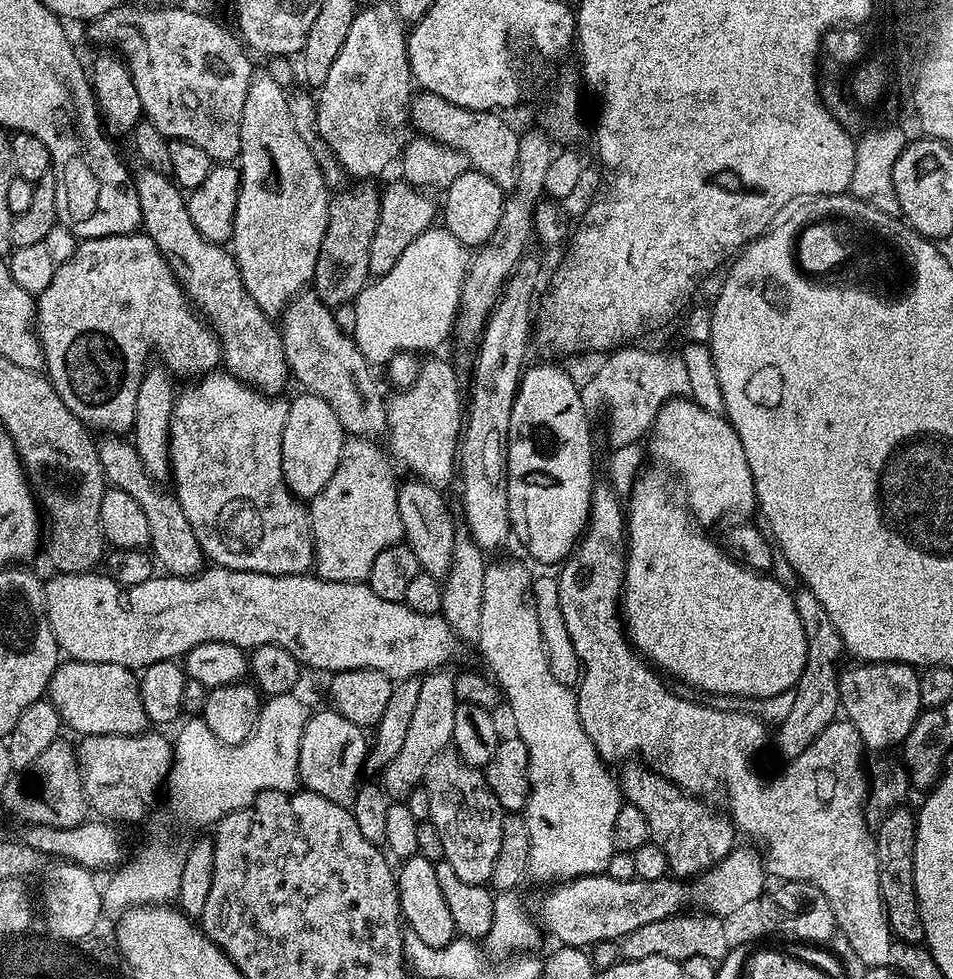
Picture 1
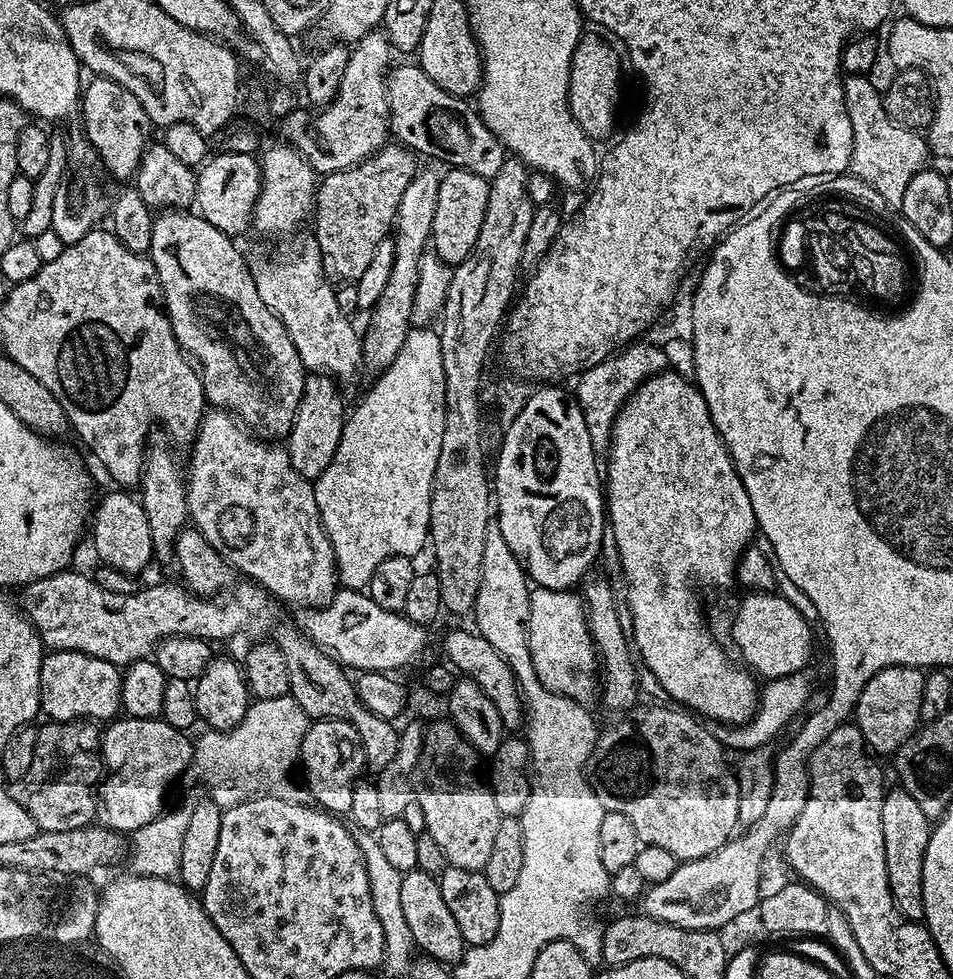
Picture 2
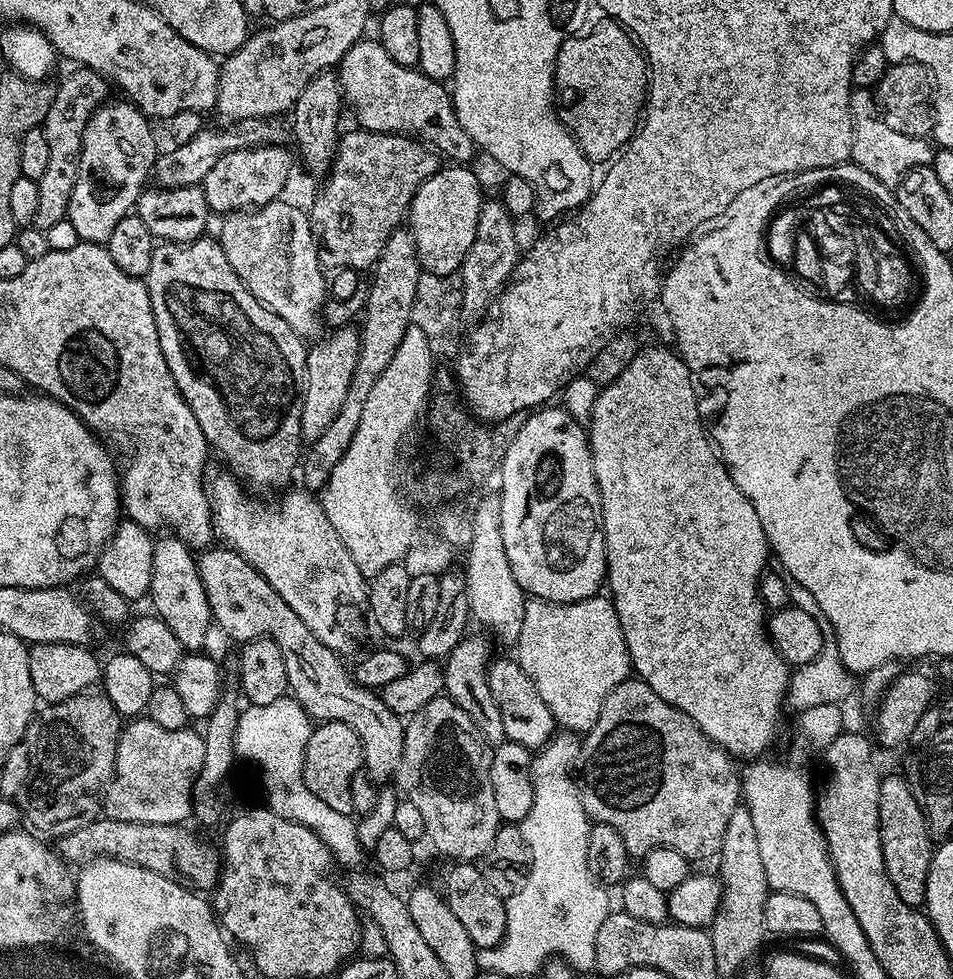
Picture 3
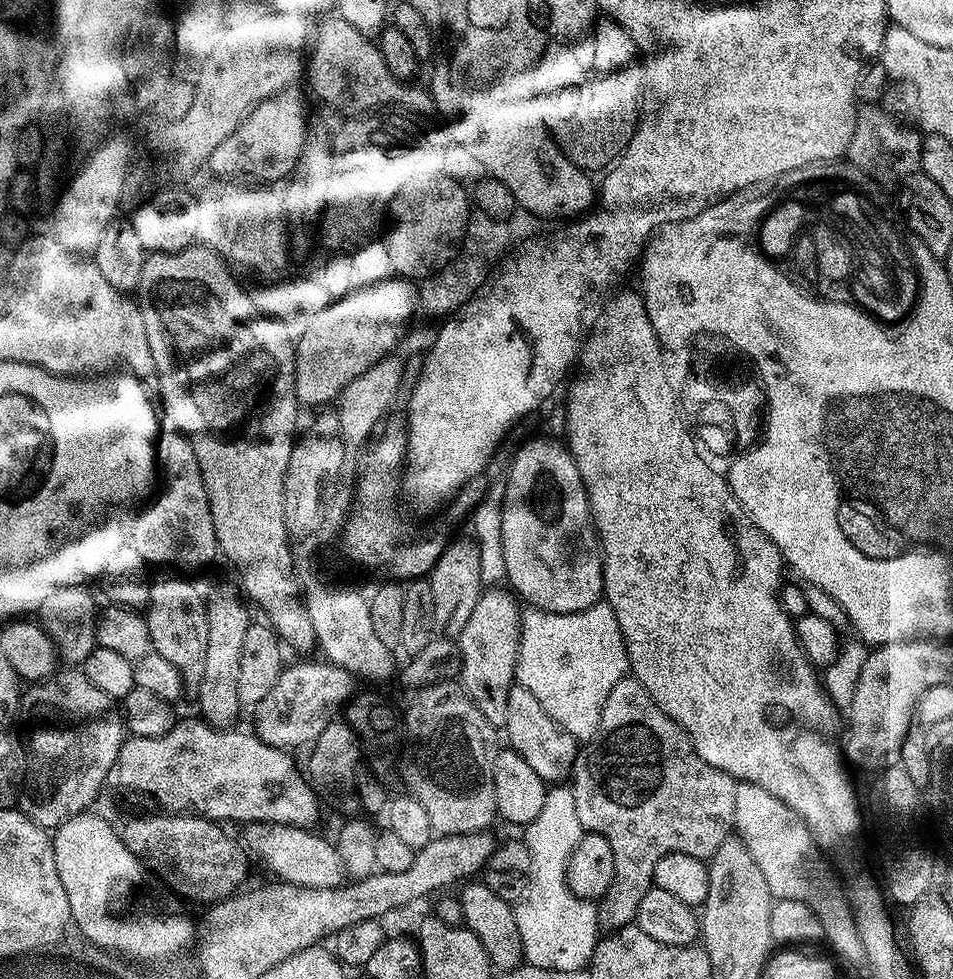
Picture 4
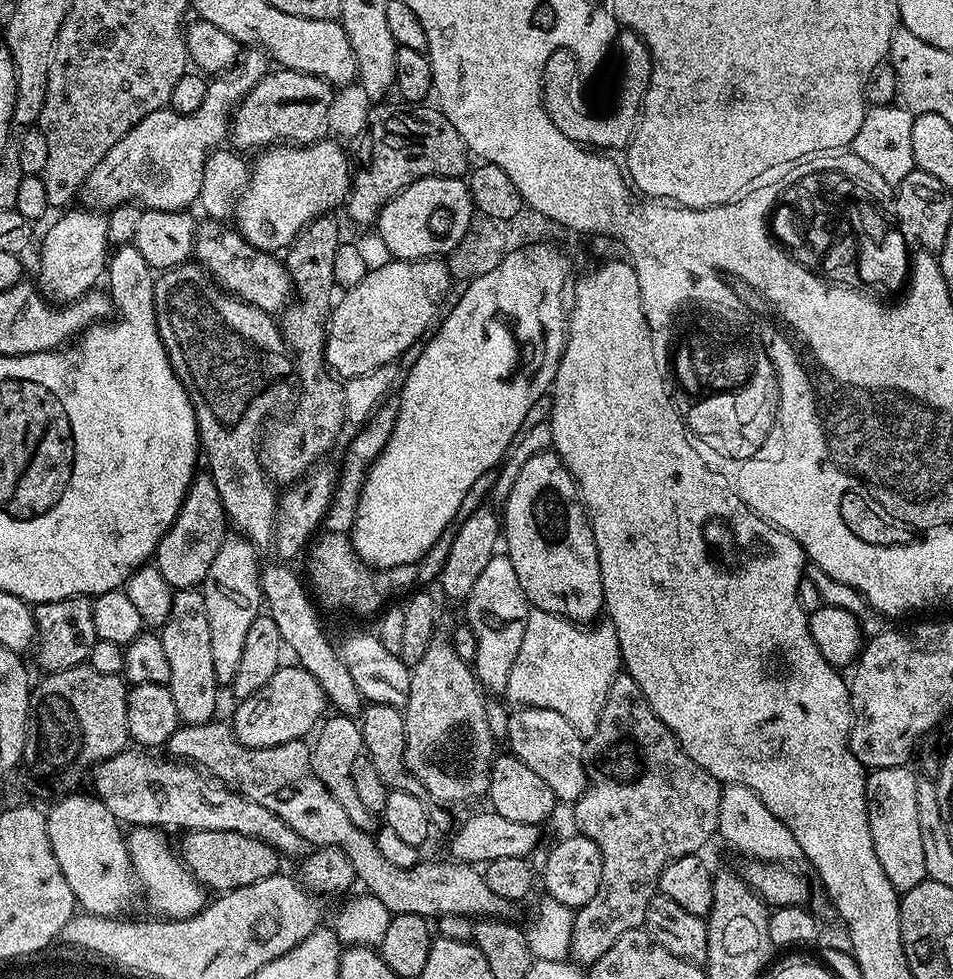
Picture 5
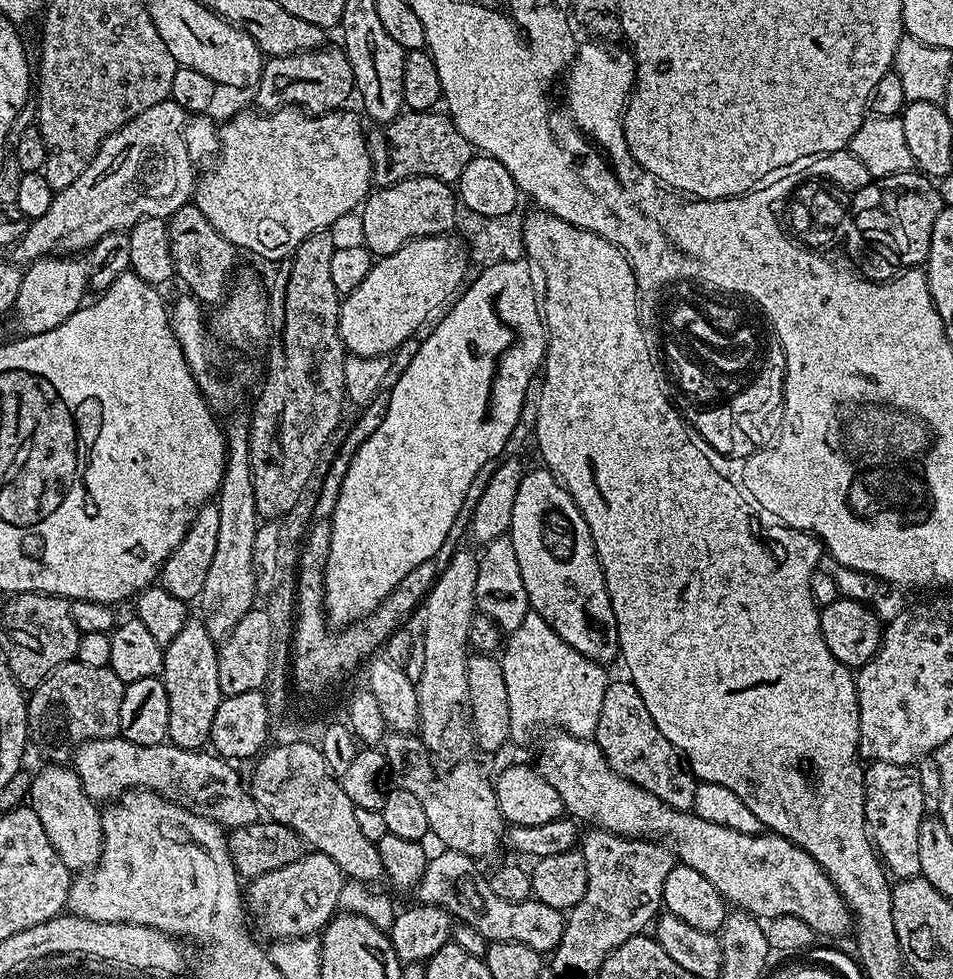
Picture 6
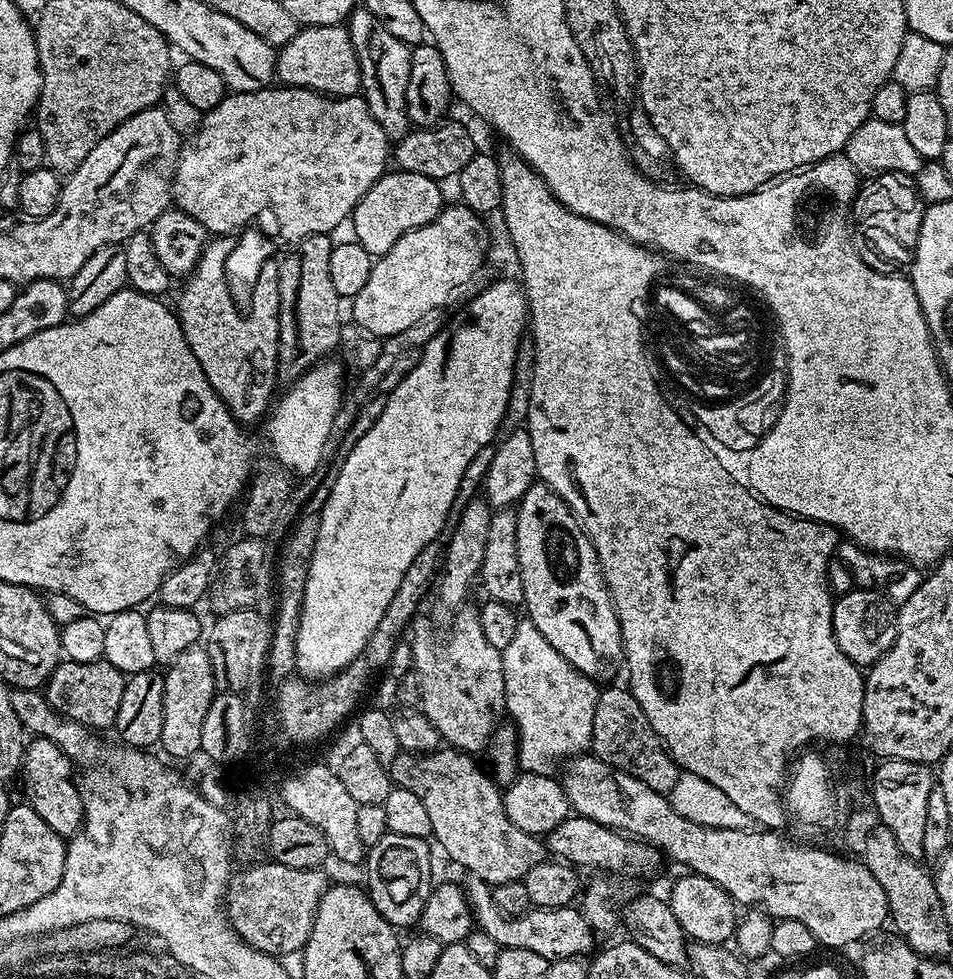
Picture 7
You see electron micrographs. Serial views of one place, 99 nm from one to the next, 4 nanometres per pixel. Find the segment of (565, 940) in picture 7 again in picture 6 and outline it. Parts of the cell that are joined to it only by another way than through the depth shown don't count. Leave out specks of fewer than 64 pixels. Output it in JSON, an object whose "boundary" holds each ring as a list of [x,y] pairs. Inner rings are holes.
{"boundary":[[[440,850],[428,861],[419,884],[414,889],[415,899],[421,904],[433,904],[445,908],[457,921],[474,926],[487,942],[518,942],[530,946],[530,950],[550,954],[558,946],[564,929],[565,917],[561,909],[546,906],[535,898],[522,902],[510,902],[498,898],[490,890],[487,879],[478,869],[477,861],[461,852]]]}

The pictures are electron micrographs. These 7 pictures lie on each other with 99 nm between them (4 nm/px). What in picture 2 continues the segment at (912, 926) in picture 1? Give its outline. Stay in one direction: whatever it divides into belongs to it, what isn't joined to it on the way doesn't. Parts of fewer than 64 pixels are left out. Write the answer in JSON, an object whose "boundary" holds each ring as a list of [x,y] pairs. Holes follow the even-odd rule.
{"boundary":[[[899,786],[889,787],[882,802],[882,842],[886,846],[886,878],[890,878],[890,894],[896,909],[906,919],[923,921],[924,899],[922,898],[922,866],[928,839],[933,825],[922,814],[918,802]]]}

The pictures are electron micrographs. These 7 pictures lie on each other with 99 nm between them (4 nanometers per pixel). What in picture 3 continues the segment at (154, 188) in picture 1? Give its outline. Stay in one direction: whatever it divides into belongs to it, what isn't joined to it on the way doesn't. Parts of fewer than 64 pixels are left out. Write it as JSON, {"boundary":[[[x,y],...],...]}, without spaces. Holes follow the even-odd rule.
{"boundary":[[[201,238],[188,244],[157,243],[146,277],[150,306],[158,326],[158,342],[170,374],[194,410],[209,445],[224,459],[223,467],[245,485],[283,489],[302,460],[302,396],[308,348],[278,314],[270,311],[234,274],[219,239]]]}

